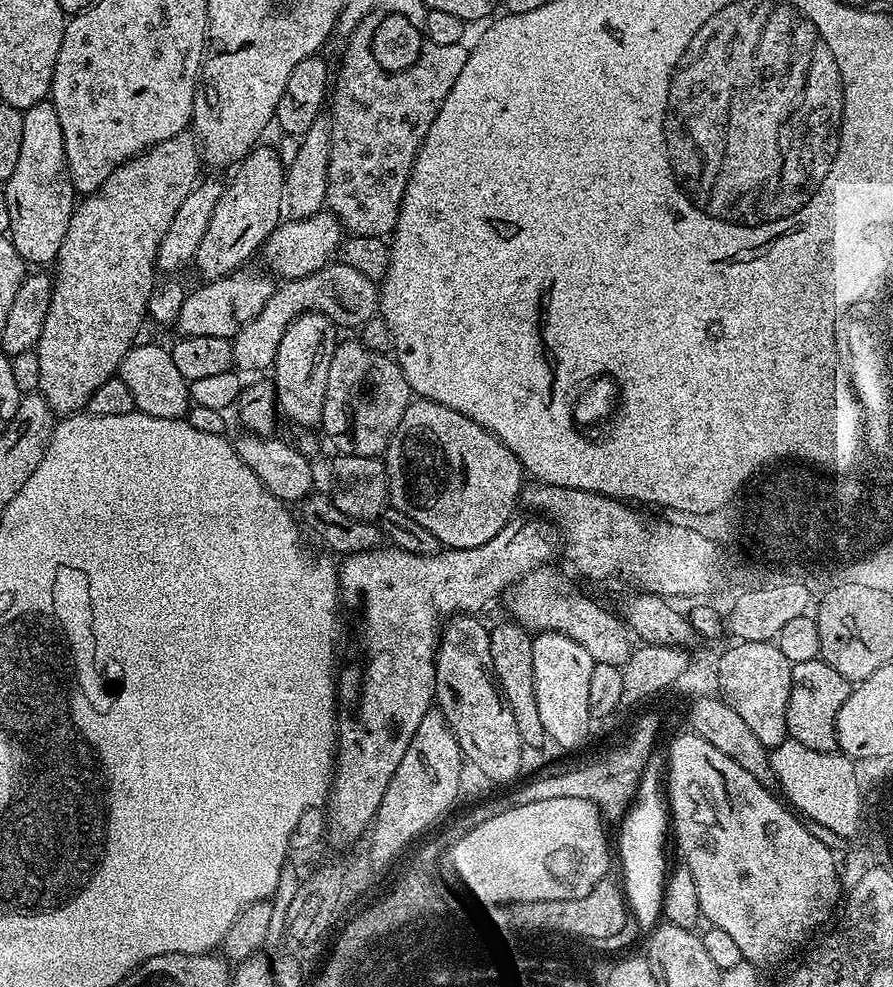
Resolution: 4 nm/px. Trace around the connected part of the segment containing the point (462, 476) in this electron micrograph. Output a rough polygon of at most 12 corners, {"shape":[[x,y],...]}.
{"shape":[[413,399],[382,459],[391,507],[448,548],[509,527],[524,465]]}

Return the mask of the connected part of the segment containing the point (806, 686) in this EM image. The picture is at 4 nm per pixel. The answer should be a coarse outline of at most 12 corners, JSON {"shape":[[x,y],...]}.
{"shape":[[825,660],[793,664],[788,736],[837,751],[850,682]]}

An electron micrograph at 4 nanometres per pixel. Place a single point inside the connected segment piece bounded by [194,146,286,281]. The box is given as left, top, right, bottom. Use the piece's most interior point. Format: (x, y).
(249, 210)

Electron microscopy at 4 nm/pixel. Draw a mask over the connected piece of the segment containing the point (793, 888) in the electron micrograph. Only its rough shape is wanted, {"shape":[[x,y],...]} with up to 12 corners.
{"shape":[[671,737],[670,828],[700,915],[782,963],[842,900],[765,781]]}

